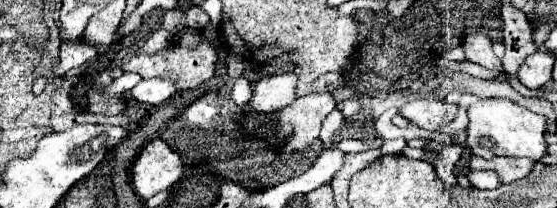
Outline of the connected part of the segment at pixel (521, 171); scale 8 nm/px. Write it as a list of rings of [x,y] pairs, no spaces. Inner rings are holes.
[[[473,154],[469,166],[471,166],[471,170],[497,170],[501,174],[503,182],[509,184],[513,180],[527,176],[531,172],[533,162],[529,162],[527,158],[501,158],[501,156],[485,160],[485,158]]]

